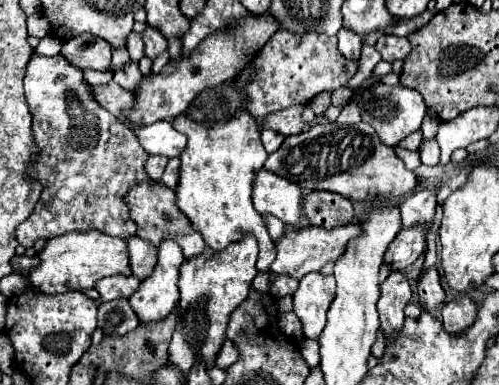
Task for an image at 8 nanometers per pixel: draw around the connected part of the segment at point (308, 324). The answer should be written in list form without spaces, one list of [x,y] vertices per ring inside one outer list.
[[[319,272],[305,274],[293,294],[293,312],[301,320],[305,338],[319,338],[325,322],[327,310],[335,298],[335,278],[321,276]]]

